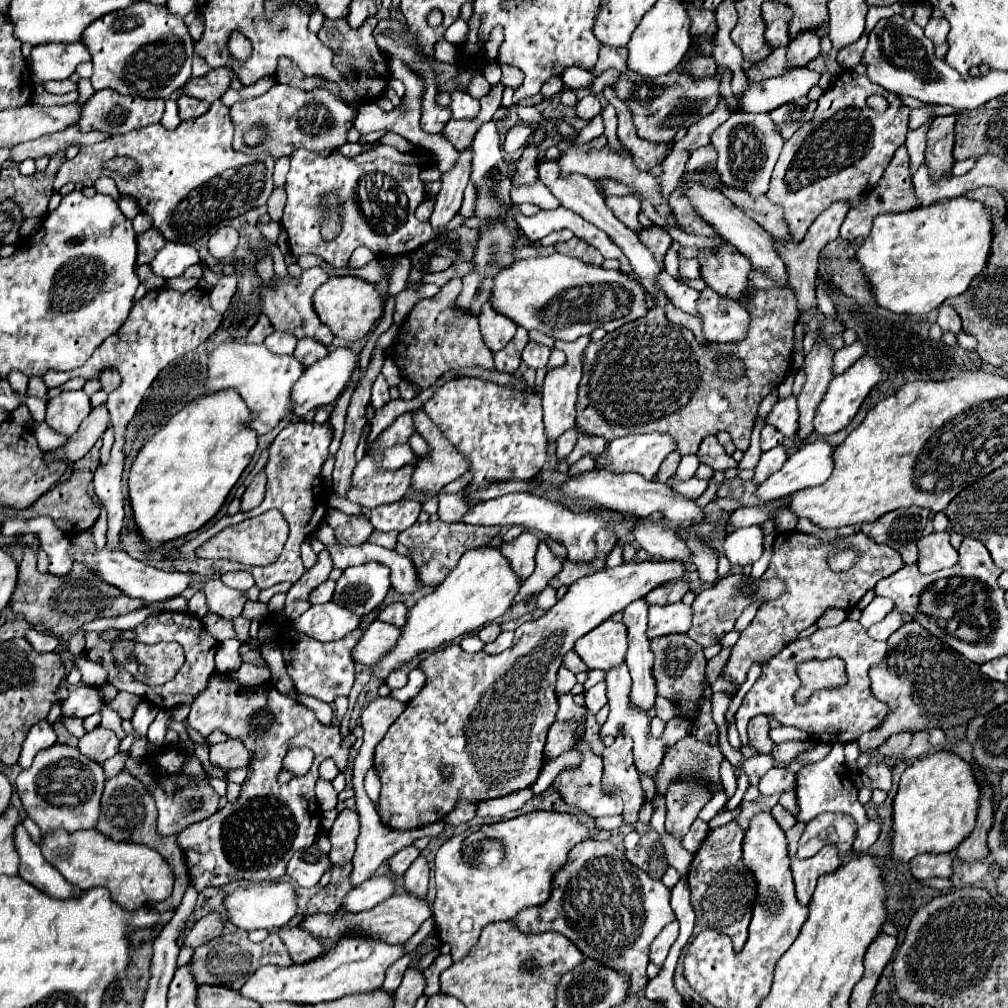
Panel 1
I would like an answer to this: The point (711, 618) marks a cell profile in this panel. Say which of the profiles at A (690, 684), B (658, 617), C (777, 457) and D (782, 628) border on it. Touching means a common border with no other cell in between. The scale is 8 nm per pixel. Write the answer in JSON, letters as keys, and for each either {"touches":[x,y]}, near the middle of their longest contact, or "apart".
{"A":{"touches":[695,640]},"B":{"touches":[691,619]},"C":"apart","D":{"touches":[781,594]}}

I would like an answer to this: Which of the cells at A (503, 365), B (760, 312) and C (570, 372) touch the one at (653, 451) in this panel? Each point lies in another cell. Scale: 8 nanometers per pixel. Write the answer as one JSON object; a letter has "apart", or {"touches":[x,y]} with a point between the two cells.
{"A":"apart","B":{"touches":[629,434]},"C":"apart"}

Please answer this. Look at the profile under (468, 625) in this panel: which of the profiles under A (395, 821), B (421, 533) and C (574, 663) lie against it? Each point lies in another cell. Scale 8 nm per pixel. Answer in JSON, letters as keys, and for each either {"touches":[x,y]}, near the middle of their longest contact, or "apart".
{"A":{"touches":[442,646]},"B":{"touches":[458,561]},"C":"apart"}

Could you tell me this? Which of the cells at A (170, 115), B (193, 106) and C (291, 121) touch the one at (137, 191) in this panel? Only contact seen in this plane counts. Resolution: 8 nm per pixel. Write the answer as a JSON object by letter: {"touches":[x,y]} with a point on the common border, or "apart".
{"A":{"touches":[169,128]},"B":{"touches":[198,116]},"C":{"touches":[239,150]}}

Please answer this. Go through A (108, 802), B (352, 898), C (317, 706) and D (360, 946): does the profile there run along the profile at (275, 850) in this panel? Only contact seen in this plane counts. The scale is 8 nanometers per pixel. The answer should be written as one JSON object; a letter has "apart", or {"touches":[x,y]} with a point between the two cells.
{"A":{"touches":[183,857]},"B":"apart","C":{"touches":[314,714]},"D":"apart"}

